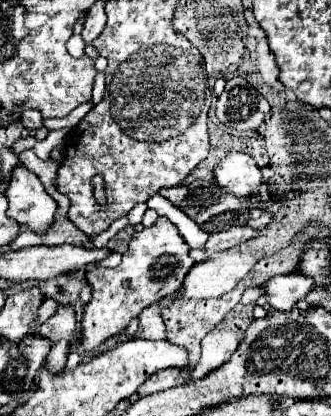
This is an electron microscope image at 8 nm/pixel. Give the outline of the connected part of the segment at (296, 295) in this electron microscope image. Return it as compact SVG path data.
M301 273L277 275L263 285L271 307L277 311L291 311L299 301L307 297L313 287L315 283L311 281L311 277L305 277Z

